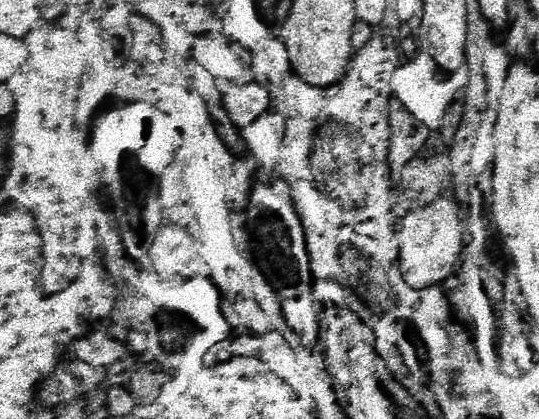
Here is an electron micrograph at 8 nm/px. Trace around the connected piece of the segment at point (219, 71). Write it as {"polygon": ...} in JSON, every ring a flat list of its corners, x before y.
{"polygon":[[198,35,190,59,206,67,214,77,224,77,228,81,236,79,242,67,242,61,236,59,230,49,210,35]]}

